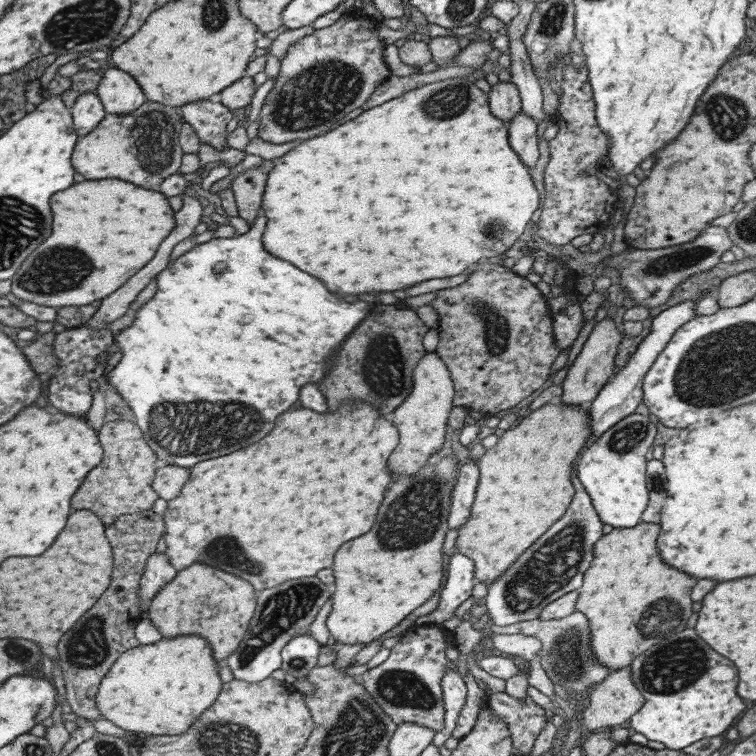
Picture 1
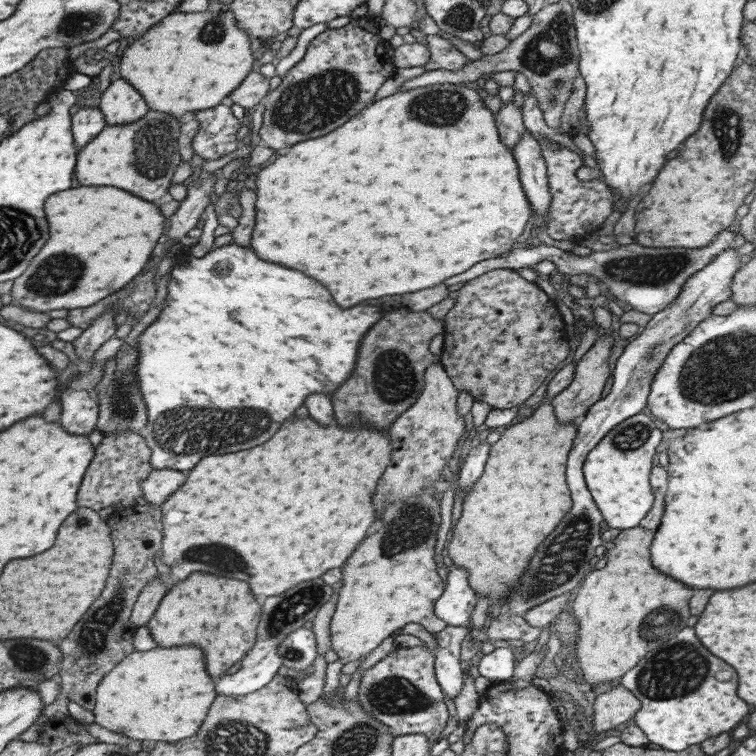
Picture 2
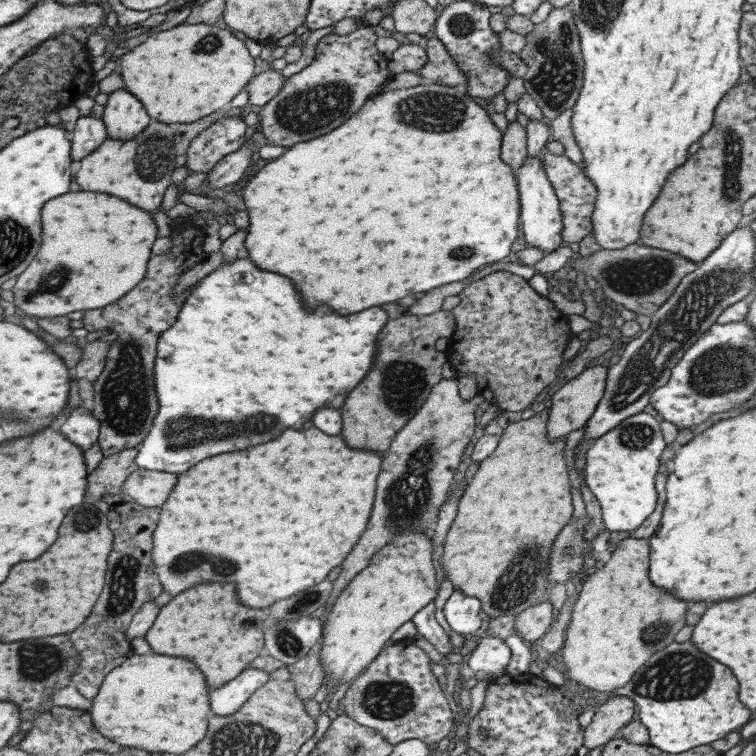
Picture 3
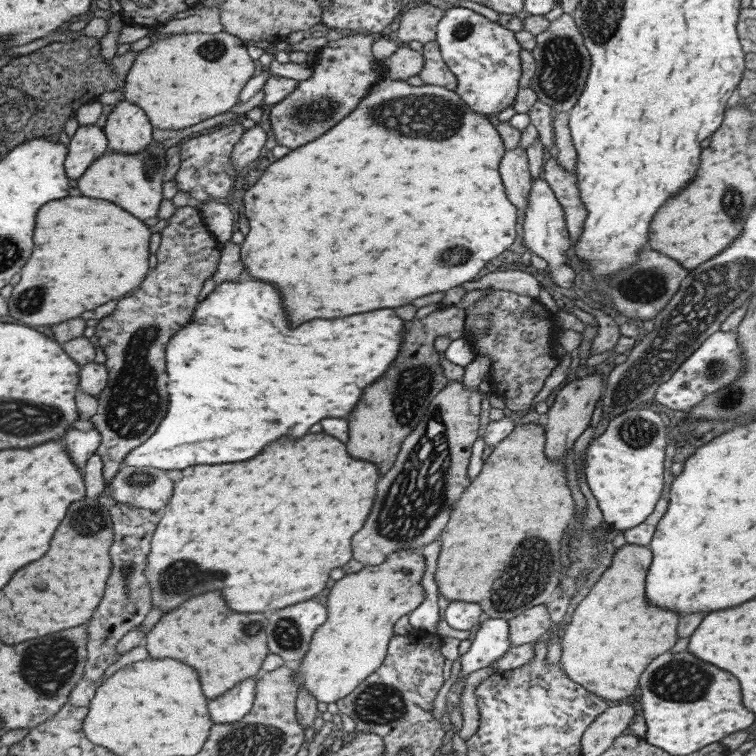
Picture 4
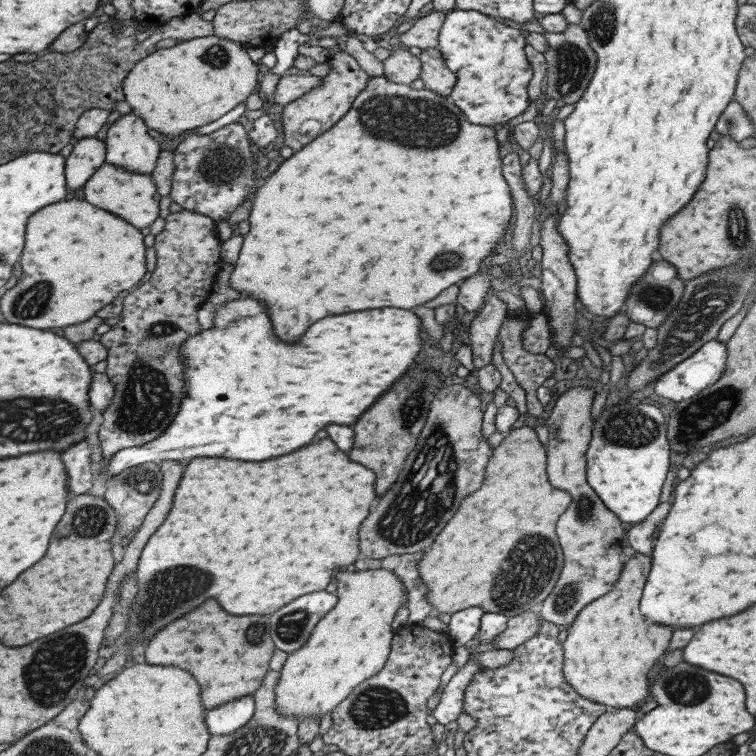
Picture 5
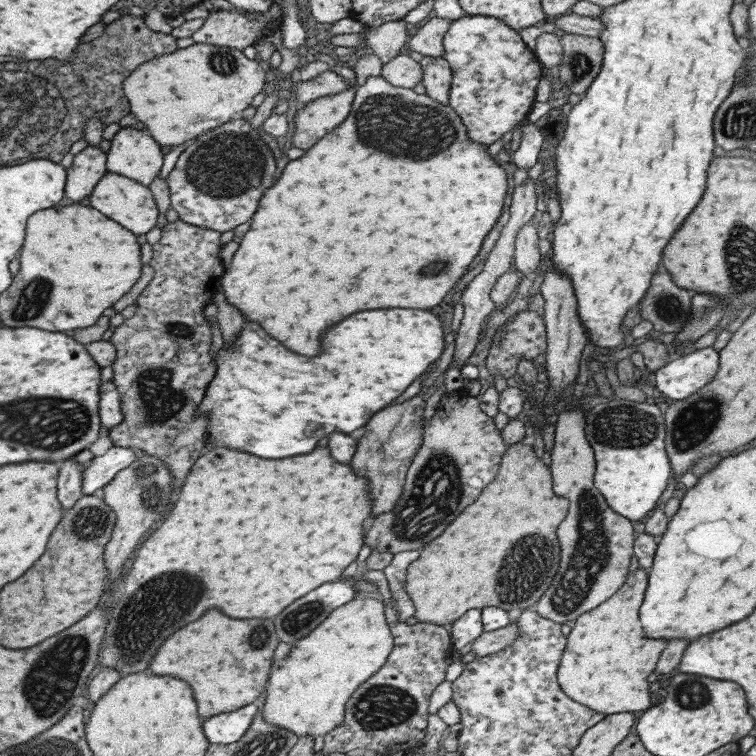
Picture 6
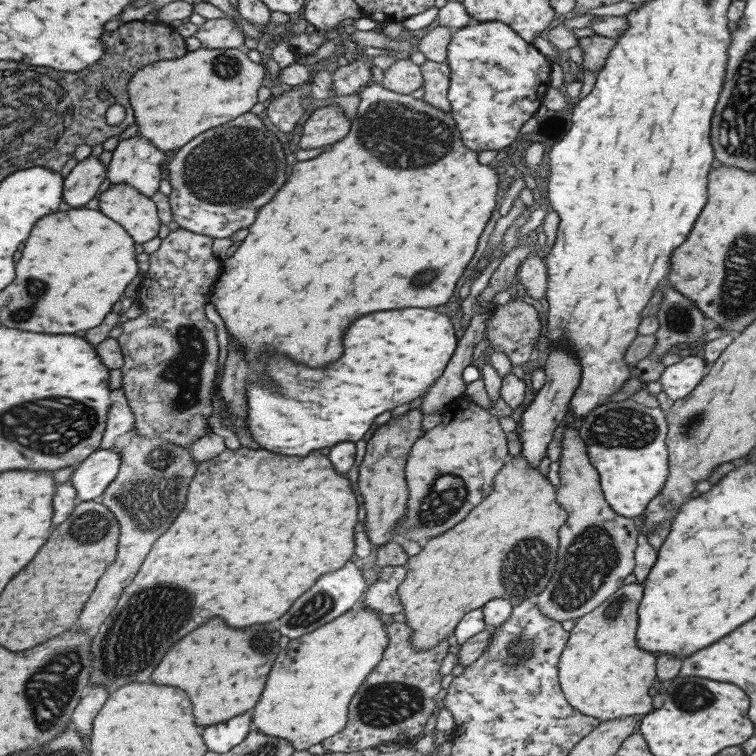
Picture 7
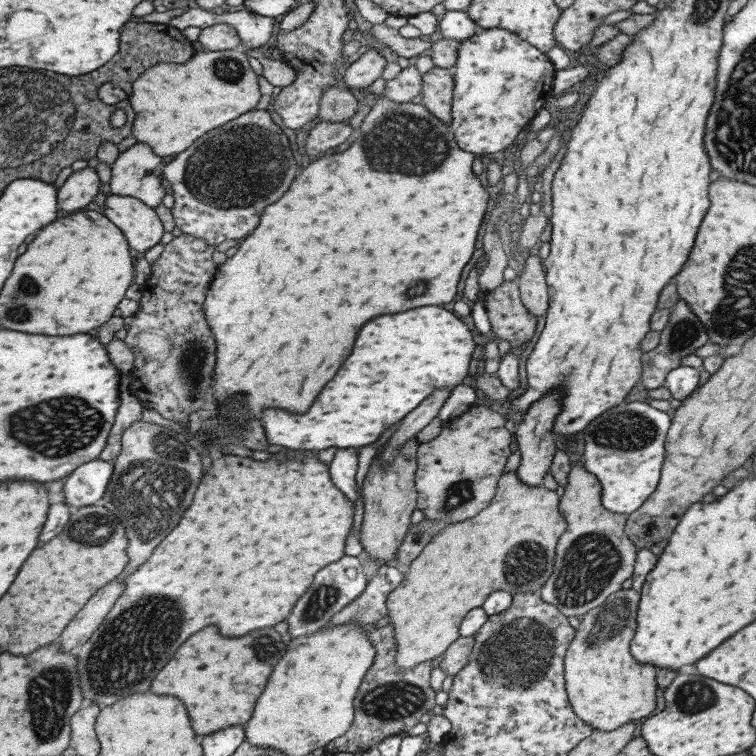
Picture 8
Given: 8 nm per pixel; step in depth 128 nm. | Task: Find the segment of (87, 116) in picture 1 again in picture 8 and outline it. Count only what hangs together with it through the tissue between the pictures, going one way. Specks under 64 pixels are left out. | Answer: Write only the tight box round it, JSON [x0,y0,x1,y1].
[58,167,100,213]

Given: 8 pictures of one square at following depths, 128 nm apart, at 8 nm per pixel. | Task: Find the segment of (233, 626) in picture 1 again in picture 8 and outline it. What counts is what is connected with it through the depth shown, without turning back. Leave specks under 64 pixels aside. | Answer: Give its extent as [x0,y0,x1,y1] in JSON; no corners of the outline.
[152,628,284,736]

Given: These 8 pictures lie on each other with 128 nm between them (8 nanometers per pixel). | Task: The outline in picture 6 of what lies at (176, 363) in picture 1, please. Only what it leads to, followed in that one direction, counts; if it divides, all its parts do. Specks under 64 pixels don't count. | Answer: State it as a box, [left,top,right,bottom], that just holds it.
[83,308,445,495]

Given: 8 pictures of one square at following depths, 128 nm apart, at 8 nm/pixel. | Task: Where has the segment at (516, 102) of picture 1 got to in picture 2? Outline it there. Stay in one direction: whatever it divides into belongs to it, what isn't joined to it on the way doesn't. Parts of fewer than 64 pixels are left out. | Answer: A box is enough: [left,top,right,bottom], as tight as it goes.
[494,102,526,150]

